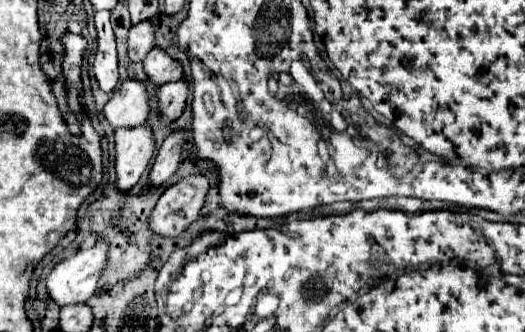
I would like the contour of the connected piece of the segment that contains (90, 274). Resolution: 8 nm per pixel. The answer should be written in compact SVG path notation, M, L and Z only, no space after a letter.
M99 238L91 248L77 250L59 262L47 276L47 292L59 304L85 302L95 294L97 282L109 262L109 242Z

